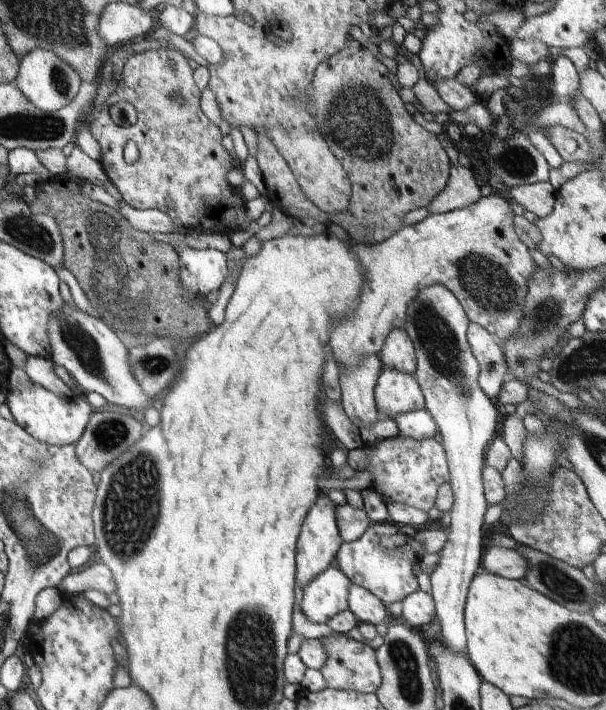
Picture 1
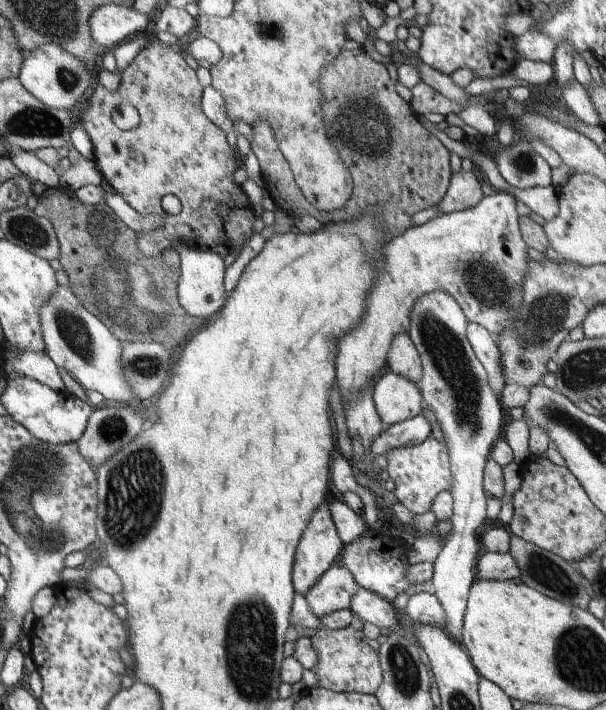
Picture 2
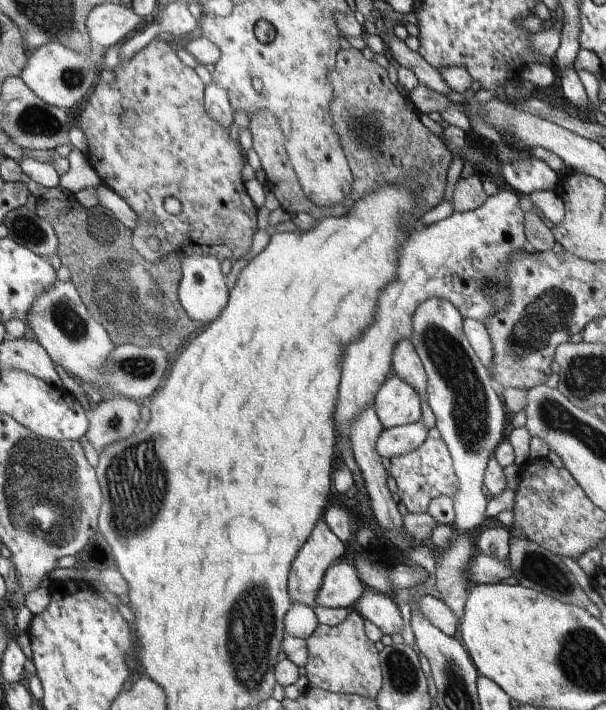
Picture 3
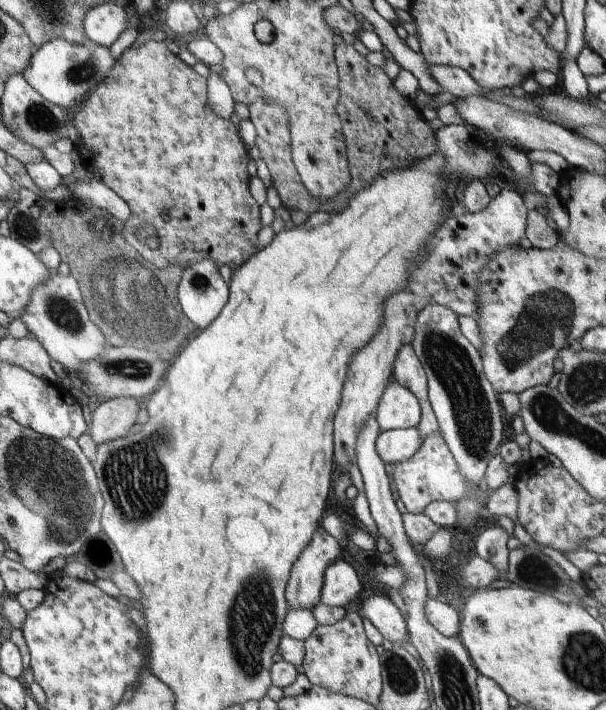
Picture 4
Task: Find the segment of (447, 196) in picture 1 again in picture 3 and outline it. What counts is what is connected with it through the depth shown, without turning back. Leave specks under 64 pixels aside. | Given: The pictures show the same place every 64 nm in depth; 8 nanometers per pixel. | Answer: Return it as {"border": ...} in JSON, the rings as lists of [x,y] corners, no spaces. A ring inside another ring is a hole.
{"border":[[[459,176],[453,184],[451,198],[447,198],[447,200],[451,204],[451,212],[463,214],[463,212],[469,212],[469,210],[475,210],[477,206],[481,206],[485,198],[487,196],[483,194],[483,188],[481,188],[481,182],[477,176],[467,176],[467,178]]]}

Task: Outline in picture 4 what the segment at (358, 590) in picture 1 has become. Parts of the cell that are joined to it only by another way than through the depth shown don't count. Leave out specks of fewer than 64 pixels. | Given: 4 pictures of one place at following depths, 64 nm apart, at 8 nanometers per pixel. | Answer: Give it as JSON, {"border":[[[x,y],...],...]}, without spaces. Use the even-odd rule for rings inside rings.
{"border":[[[375,594],[359,600],[359,616],[371,620],[383,638],[407,646],[407,622],[387,596]]]}

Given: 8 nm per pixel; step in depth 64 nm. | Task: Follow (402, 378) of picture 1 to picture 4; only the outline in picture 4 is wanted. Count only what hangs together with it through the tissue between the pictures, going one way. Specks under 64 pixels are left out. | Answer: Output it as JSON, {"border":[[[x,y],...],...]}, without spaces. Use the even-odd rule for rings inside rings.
{"border":[[[389,380],[377,402],[375,418],[381,432],[415,428],[421,420],[421,406],[409,388],[401,386],[395,380]]]}

